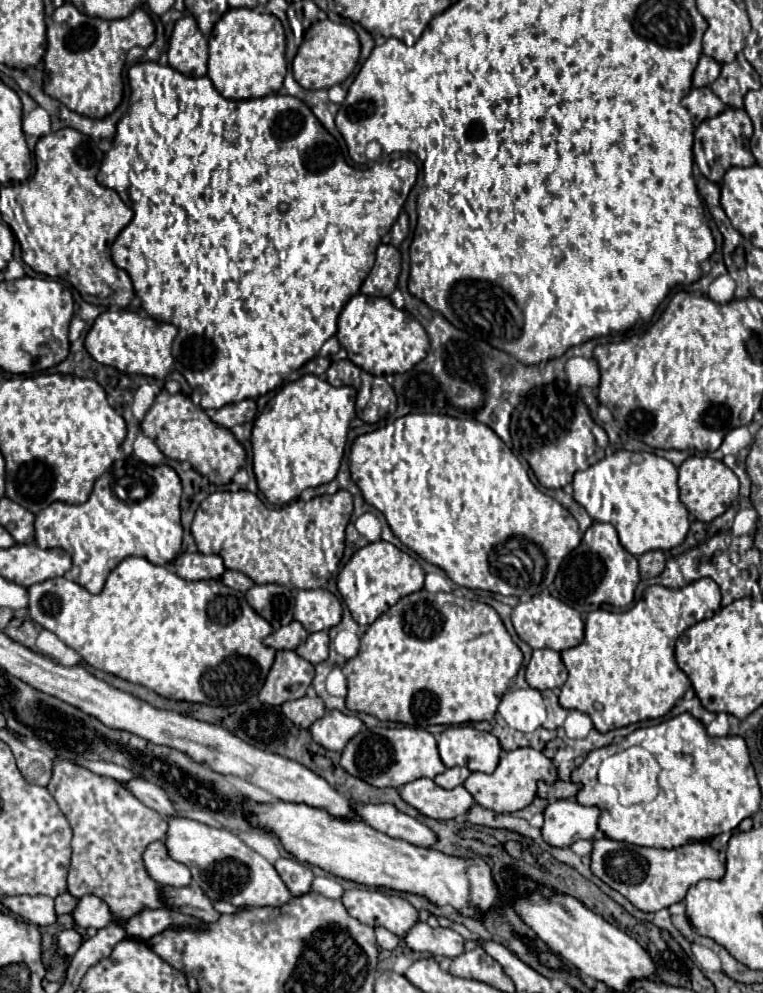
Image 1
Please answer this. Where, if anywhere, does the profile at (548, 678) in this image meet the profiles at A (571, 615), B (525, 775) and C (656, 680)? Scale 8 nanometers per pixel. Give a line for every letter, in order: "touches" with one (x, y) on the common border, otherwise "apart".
A: touches (549, 648)
B: apart
C: touches (566, 670)

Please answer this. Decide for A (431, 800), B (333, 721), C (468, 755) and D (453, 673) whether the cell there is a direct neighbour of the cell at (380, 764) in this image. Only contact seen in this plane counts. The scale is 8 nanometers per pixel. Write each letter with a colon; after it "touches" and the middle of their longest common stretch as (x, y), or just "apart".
A: touches (415, 779)
B: touches (351, 739)
C: touches (439, 754)
D: touches (403, 724)

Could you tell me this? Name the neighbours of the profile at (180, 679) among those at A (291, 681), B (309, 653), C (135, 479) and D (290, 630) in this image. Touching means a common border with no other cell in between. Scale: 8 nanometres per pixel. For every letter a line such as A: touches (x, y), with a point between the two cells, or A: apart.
A: touches (267, 675)
B: apart
C: touches (111, 571)
D: touches (267, 645)

